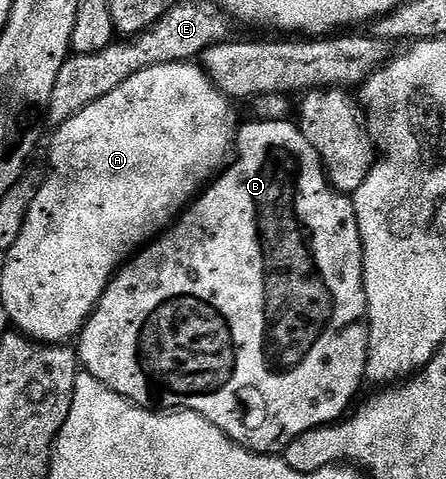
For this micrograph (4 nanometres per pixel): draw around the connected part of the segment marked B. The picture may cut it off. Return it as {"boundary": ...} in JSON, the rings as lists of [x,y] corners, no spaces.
{"boundary":[[[251,121],[247,125],[242,124],[238,128],[235,142],[235,160],[186,208],[178,220],[174,221],[152,244],[142,248],[136,256],[126,261],[117,270],[116,277],[110,281],[107,291],[97,304],[97,308],[93,310],[93,314],[89,317],[88,323],[81,330],[75,348],[84,372],[91,374],[95,379],[99,379],[99,383],[103,383],[108,389],[119,394],[119,396],[126,397],[134,405],[139,405],[142,409],[152,409],[154,411],[197,413],[203,419],[211,422],[215,427],[219,427],[219,431],[223,431],[232,441],[237,442],[238,445],[244,445],[246,449],[262,455],[284,454],[287,446],[295,439],[299,439],[299,435],[303,435],[312,429],[319,429],[326,425],[340,422],[350,412],[351,406],[354,404],[353,396],[360,391],[361,381],[363,385],[363,382],[366,380],[365,364],[369,358],[369,300],[365,294],[365,280],[363,279],[361,232],[359,231],[359,223],[357,222],[352,200],[346,194],[338,193],[329,184],[325,167],[321,163],[321,156],[317,154],[315,147],[311,143],[307,143],[307,139],[301,134],[300,128],[294,122],[292,125],[289,121]]]}

